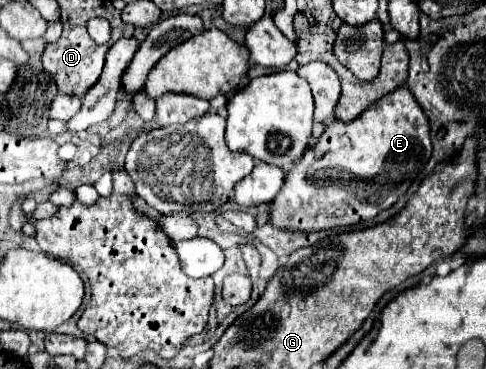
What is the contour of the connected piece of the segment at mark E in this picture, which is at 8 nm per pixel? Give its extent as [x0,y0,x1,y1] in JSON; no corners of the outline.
[272,83,430,231]

